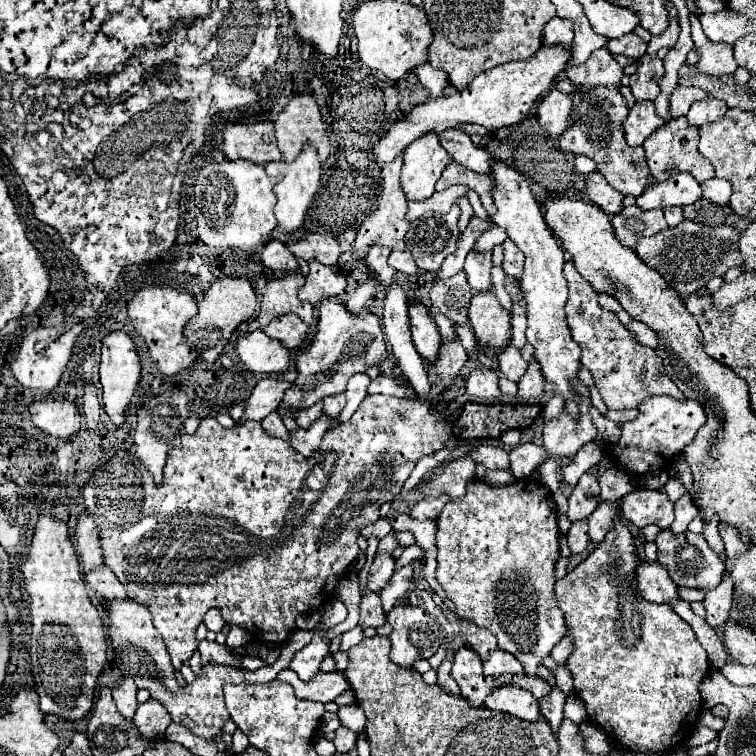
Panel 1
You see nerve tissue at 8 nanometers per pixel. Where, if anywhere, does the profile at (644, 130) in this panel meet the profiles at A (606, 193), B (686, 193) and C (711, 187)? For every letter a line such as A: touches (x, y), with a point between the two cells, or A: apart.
A: apart
B: apart
C: apart

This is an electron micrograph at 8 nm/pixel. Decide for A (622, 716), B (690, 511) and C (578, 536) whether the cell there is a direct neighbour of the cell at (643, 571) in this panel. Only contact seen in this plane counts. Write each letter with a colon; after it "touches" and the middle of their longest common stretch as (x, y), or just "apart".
A: touches (639, 592)
B: apart
C: apart

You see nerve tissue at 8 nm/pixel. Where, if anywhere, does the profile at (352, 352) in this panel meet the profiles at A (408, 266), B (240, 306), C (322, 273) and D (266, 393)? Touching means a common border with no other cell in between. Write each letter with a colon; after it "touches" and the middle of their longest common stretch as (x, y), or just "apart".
A: apart
B: apart
C: touches (327, 299)
D: touches (283, 397)

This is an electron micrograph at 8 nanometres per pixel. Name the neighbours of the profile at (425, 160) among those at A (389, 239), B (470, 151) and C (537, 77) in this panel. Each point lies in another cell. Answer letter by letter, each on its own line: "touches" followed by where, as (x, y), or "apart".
A: touches (399, 179)
B: touches (444, 148)
C: touches (418, 138)

